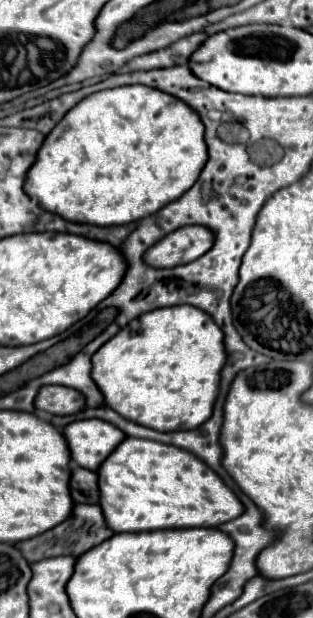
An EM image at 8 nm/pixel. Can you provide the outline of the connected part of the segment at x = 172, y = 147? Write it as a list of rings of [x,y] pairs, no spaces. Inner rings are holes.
[[[134,84],[90,94],[76,104],[46,136],[34,166],[26,176],[26,192],[66,220],[98,226],[138,222],[180,198],[200,176],[208,160],[204,124],[196,110],[162,90]]]

